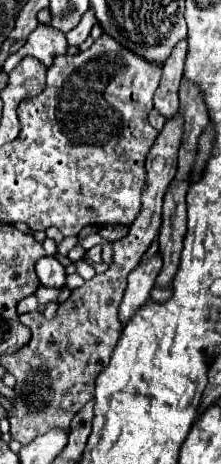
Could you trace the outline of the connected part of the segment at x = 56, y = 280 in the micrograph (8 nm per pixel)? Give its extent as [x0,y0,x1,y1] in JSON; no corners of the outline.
[36,256,66,288]

